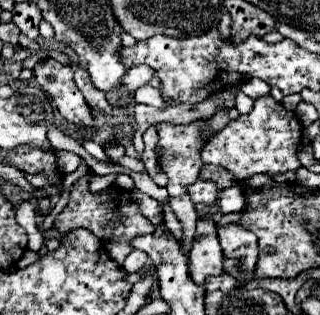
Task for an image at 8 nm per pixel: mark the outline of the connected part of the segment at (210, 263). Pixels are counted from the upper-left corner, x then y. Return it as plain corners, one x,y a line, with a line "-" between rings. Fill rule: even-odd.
199,218
193,246
189,250
189,274
195,284
203,284
207,276
223,272
223,250
217,238
217,224
207,218

